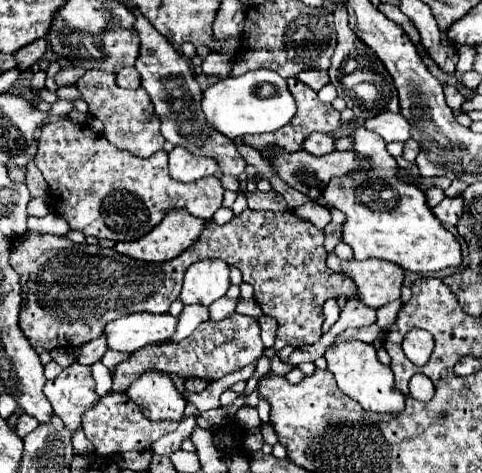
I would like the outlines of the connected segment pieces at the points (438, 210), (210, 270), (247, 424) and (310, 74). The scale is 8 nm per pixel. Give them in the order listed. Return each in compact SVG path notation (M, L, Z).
M445 197L439 205L433 207L433 213L443 225L457 225L459 217L463 215L463 207L465 205L463 205L461 197L453 197L453 199Z
M219 259L197 261L189 265L183 281L183 289L179 299L189 303L211 305L215 299L223 297L229 289L229 265Z
M243 406L236 412L235 417L241 423L240 425L247 430L260 426L260 419L256 408Z
M309 69L309 71L303 71L297 75L299 81L303 81L305 85L309 85L313 91L319 91L323 85L329 83L329 75L327 71L317 71L317 69Z

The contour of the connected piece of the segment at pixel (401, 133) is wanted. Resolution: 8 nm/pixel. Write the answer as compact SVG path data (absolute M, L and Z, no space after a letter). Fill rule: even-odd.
M379 113L367 119L365 127L381 135L385 143L407 141L411 137L411 125L401 113Z

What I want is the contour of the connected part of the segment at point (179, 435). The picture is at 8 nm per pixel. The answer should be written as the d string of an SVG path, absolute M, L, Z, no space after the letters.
M185 415L185 417L183 417L183 423L179 423L179 427L177 427L173 433L161 437L159 441L155 441L155 443L151 445L151 453L171 455L171 451L179 449L179 447L181 447L181 441L191 435L195 423L197 423L197 415Z

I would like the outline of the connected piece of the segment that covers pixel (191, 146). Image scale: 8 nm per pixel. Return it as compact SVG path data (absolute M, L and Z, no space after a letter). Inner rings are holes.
M135 9L133 11L137 21L135 29L139 31L141 39L141 51L135 61L135 69L141 75L141 87L149 93L151 103L155 107L157 117L161 119L161 133L167 141L173 145L181 145L193 155L205 155L219 163L219 169L225 175L241 175L245 171L245 161L231 139L223 137L219 131L215 131L211 125L207 125L203 111L201 111L201 85L197 83L193 71L189 69L187 59L159 33L155 33L155 27Z

